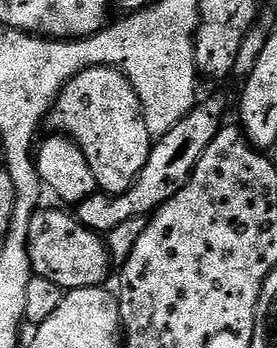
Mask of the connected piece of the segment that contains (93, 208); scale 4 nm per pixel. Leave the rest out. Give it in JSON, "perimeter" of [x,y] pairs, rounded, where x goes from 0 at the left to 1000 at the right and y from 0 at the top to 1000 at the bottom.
{"perimeter":[[[751,287],[740,299],[736,290],[711,296],[708,307],[690,310],[671,328],[671,339],[657,339],[657,351],[643,351],[643,362],[617,368],[596,391],[574,394],[552,411],[527,477],[513,477],[513,489],[466,552],[444,552],[437,563],[408,566],[361,557],[307,560],[303,578],[271,589],[274,632],[296,649],[321,655],[329,667],[386,672],[426,649],[440,649],[440,638],[545,624],[599,580],[614,580],[614,569],[628,569],[628,557],[643,557],[643,546],[657,546],[657,534],[671,534],[700,477],[715,477],[715,454],[729,454],[729,443],[744,443],[744,420],[758,420],[758,408],[773,408],[773,397],[791,385],[801,365],[794,342],[805,333],[809,299],[801,290]]]}

